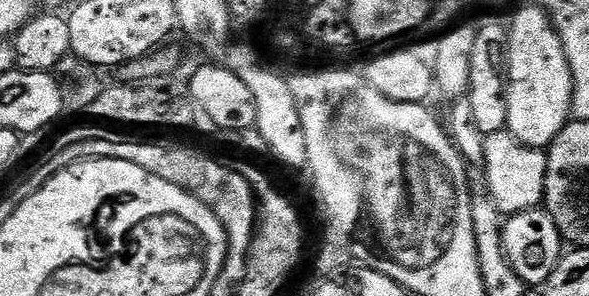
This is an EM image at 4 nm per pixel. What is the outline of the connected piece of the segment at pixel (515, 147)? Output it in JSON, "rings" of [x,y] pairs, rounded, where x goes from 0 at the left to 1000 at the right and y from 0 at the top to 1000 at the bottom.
{"rings":[[[851,436],[840,449],[823,453],[820,470],[822,544],[817,568],[825,578],[825,639],[834,679],[842,686],[842,699],[854,726],[896,713],[915,703],[922,689],[927,659],[927,517],[919,503],[905,503],[890,483],[883,483],[859,436]]]}

